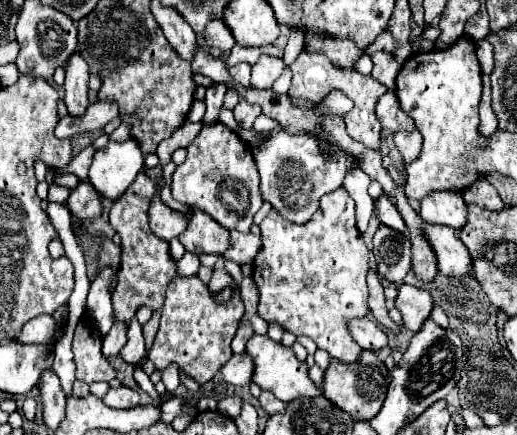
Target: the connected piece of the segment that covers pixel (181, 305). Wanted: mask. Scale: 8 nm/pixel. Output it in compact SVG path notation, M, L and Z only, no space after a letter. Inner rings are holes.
M198 276L174 278L166 290L160 328L150 348L150 360L158 370L166 368L170 362L176 362L186 372L186 376L190 376L198 384L210 382L216 376L218 368L232 356L230 342L236 334L242 312L244 306L238 292L232 294L226 306L218 306L214 304L206 284Z

